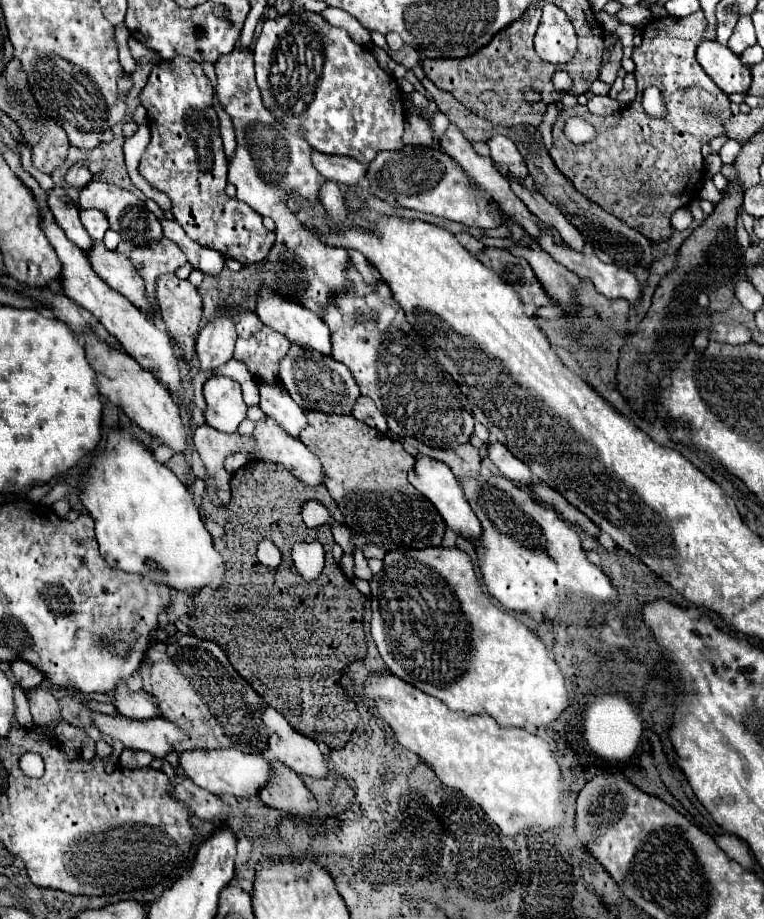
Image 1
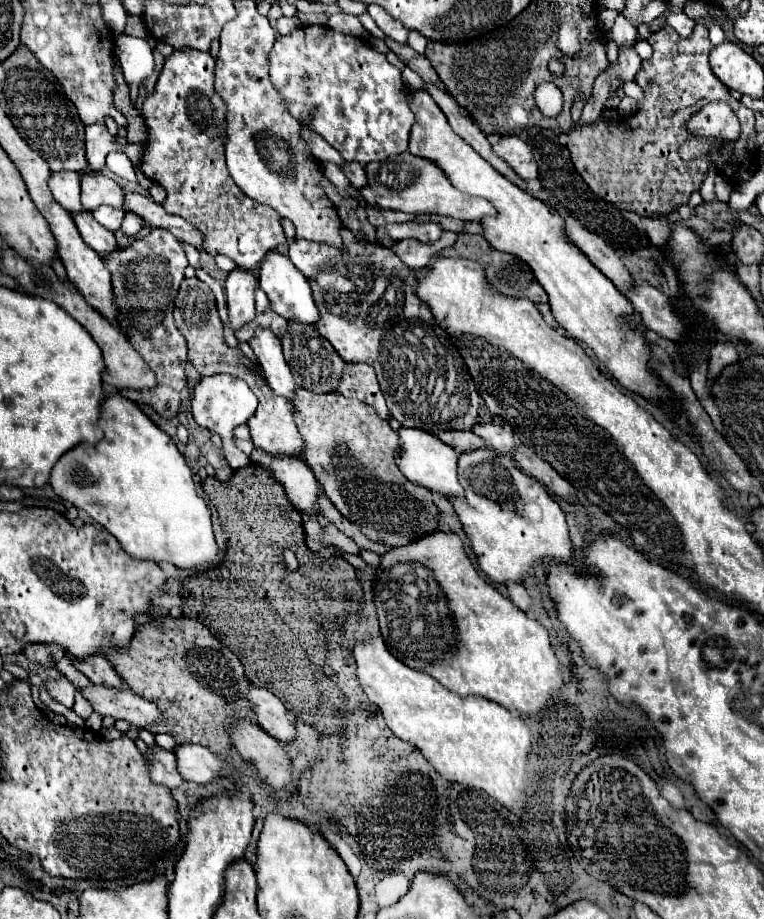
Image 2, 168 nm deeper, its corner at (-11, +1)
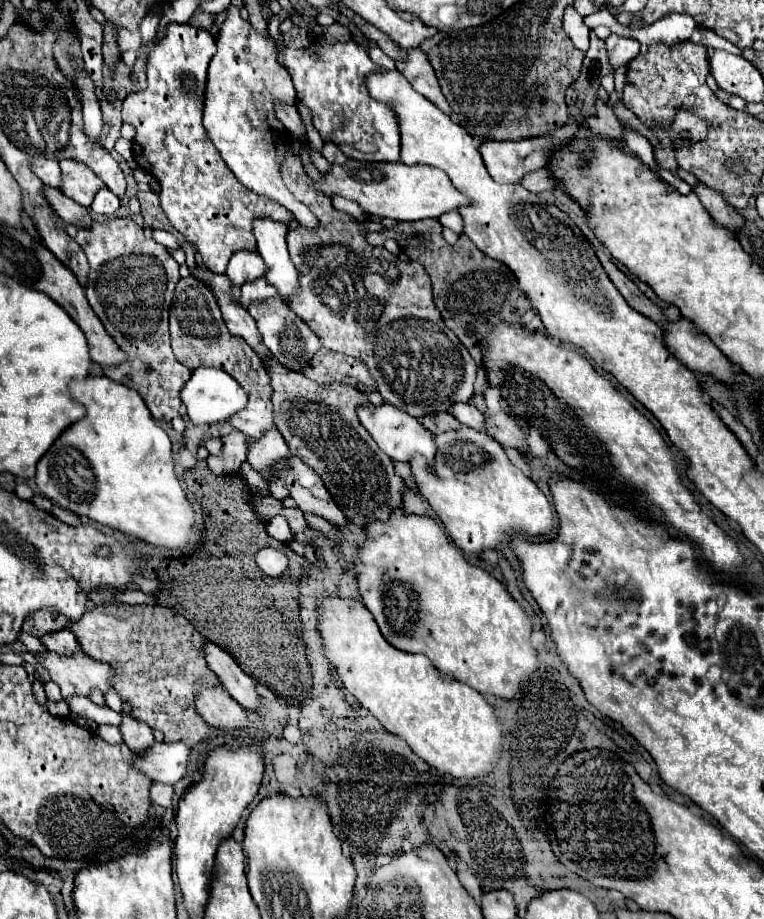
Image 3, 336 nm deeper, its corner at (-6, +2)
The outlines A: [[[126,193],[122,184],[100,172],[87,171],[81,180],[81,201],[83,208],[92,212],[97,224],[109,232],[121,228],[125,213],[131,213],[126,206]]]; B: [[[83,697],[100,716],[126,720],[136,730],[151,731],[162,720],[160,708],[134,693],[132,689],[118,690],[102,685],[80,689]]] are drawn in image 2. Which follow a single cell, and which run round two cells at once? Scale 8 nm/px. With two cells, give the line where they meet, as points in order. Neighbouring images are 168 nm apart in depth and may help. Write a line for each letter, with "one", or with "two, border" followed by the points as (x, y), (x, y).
A: two, border (92, 212), (96, 207), (105, 204), (117, 207), (124, 213)
B: one

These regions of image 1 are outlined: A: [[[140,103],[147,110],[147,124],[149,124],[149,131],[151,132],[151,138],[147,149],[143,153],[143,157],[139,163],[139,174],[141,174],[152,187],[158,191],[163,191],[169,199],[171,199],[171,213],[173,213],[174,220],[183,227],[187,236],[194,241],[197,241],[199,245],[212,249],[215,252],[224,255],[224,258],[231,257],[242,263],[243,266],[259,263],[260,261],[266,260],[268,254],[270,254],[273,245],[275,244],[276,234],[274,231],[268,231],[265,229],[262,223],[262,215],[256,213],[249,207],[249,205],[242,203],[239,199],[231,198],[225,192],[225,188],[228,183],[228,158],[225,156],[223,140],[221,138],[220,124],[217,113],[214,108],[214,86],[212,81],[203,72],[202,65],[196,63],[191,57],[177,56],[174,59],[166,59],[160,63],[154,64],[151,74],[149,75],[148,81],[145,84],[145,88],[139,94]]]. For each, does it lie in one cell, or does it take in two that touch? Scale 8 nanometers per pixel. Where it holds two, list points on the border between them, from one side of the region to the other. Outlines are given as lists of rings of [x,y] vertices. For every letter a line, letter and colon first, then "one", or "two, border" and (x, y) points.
A: one

